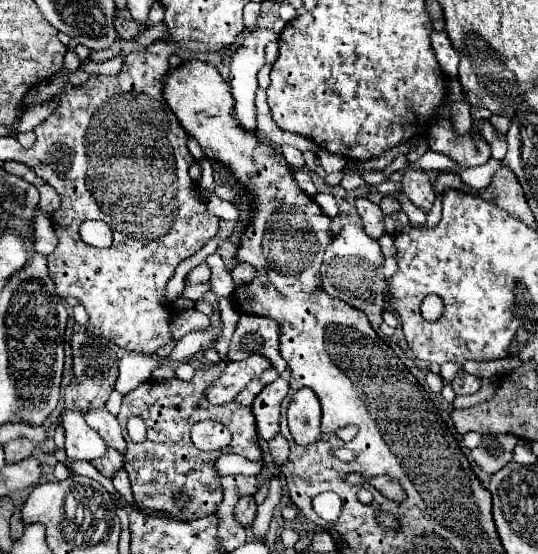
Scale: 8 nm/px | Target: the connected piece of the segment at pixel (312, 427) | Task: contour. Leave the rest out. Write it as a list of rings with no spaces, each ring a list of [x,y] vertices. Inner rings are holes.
[[[298,389],[290,401],[286,415],[290,433],[296,443],[308,445],[320,439],[320,401],[312,389]]]

